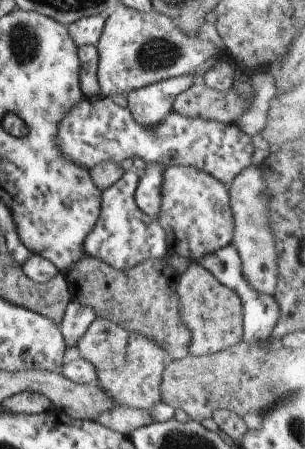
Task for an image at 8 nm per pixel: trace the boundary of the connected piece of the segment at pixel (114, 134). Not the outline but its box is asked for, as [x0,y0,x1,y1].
[57,96,256,187]

